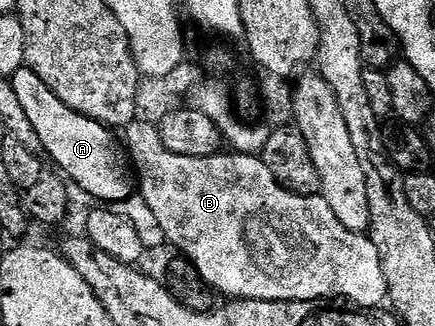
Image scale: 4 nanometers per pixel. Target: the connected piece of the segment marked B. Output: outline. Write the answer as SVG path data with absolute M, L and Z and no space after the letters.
M136 119L131 124L125 125L123 129L123 144L127 149L127 156L133 159L133 168L137 171L135 175L136 183L139 185L139 195L146 200L151 208L151 213L155 214L155 221L162 228L166 241L178 248L180 255L189 260L199 270L199 274L208 282L214 293L225 295L225 298L240 298L242 300L323 300L332 301L332 296L342 296L342 301L356 306L362 310L373 310L384 305L387 300L387 282L383 274L383 266L379 258L379 250L375 250L372 240L368 235L360 232L347 230L339 218L335 218L335 210L327 206L325 197L318 194L315 196L296 196L294 192L289 192L277 181L275 174L267 170L260 155L238 155L238 154L218 154L207 158L183 158L179 154L171 154L167 146L157 133L156 124L148 124L145 121Z

